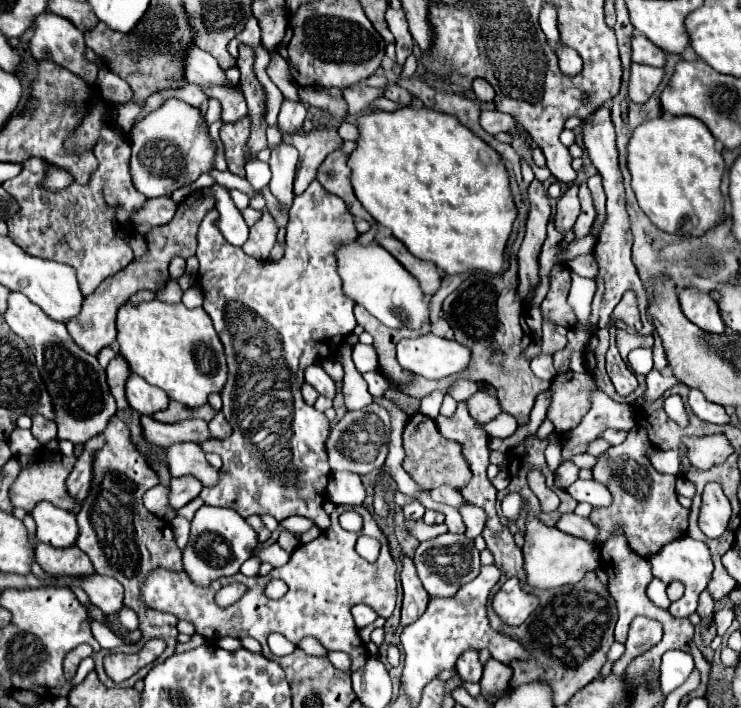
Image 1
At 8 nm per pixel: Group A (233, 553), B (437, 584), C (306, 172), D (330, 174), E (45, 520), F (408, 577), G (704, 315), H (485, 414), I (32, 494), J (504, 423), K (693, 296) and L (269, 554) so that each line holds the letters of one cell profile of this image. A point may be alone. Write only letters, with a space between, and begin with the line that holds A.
A
B
C
D
E
F
G K
H
I
J
L

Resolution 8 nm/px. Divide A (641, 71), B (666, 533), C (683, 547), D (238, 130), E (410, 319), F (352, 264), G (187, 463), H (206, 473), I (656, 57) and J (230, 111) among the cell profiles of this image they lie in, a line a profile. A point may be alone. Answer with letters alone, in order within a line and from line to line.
A
B
C
D
E F
G H
I
J

